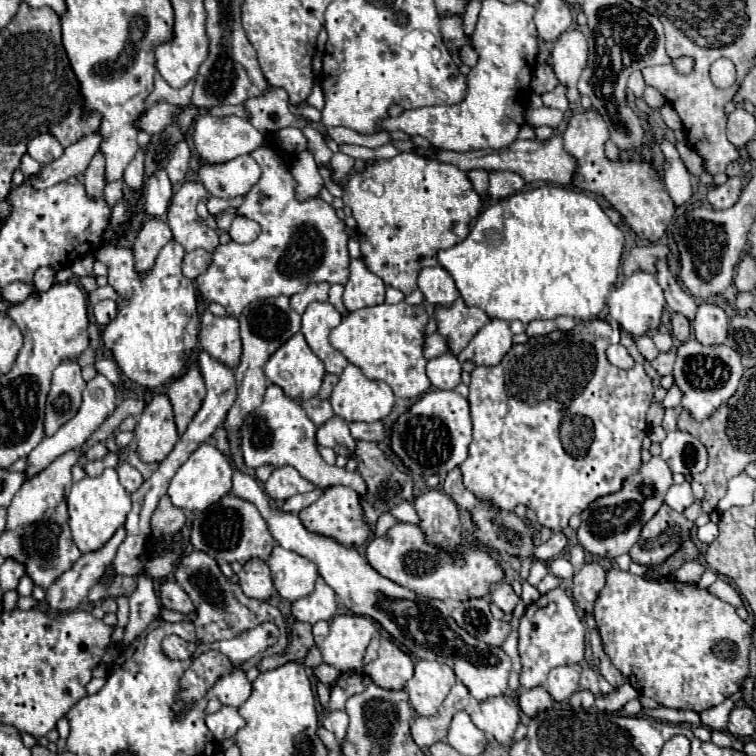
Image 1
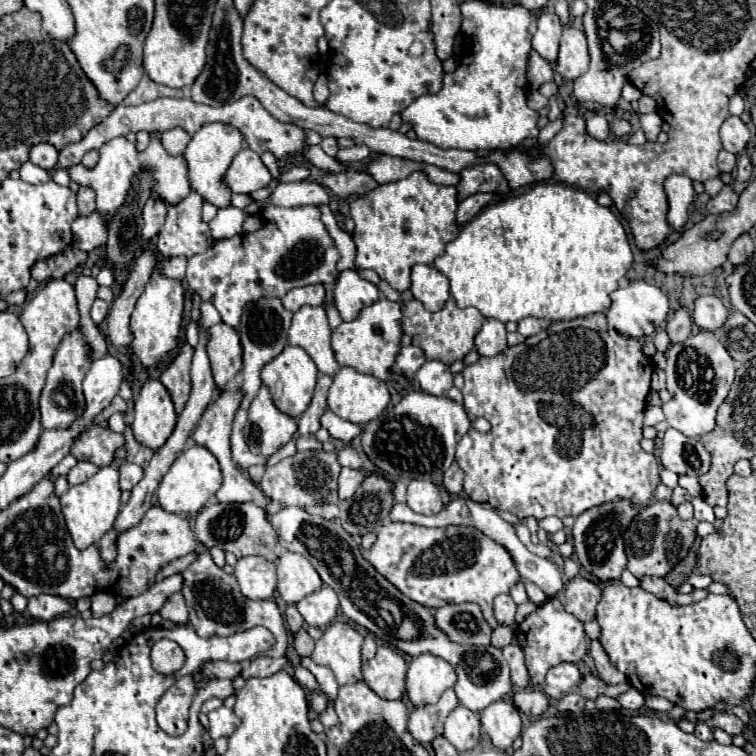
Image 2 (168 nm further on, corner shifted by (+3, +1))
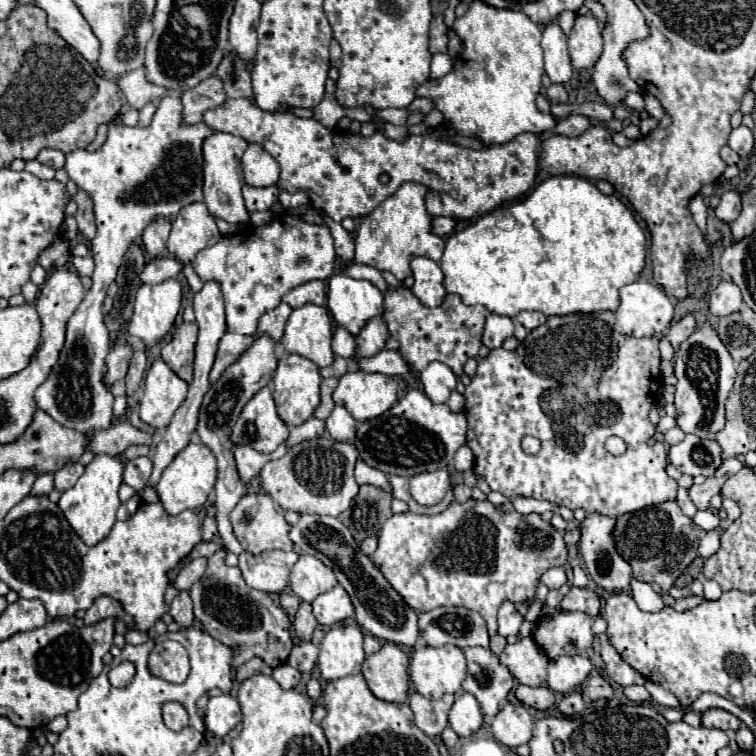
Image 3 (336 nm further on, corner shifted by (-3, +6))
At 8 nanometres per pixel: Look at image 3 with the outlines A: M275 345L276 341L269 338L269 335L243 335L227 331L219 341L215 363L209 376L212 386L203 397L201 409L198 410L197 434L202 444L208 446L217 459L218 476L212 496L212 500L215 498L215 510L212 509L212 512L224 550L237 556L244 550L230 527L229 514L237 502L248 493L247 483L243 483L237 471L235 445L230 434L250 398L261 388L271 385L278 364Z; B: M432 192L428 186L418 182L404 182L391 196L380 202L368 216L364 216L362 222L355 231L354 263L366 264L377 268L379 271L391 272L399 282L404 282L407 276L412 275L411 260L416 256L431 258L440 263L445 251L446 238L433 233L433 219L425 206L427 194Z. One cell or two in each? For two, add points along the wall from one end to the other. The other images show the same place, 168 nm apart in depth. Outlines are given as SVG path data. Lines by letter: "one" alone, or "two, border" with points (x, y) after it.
A: two, border (255, 336), (252, 344), (212, 383)
B: one

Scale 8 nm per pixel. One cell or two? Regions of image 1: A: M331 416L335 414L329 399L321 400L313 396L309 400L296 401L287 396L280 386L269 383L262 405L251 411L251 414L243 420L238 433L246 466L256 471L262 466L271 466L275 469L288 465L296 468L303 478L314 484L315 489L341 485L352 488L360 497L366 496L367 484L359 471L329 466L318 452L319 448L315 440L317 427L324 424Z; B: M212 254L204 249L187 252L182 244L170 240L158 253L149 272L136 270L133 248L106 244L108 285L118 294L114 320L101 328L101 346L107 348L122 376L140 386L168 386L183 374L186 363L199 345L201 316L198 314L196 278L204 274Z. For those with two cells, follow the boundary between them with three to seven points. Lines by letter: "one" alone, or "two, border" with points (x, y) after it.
A: two, border (299, 401), (298, 403), (307, 417), (317, 426)
B: two, border (187, 252), (183, 256), (181, 271), (193, 282)

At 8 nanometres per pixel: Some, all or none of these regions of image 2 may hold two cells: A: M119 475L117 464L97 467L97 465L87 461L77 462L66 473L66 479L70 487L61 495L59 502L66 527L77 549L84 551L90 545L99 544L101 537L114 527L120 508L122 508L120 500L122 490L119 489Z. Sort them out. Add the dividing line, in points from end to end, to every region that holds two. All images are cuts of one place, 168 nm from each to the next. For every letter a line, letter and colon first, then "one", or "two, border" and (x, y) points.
A: two, border (100, 468), (83, 482), (70, 486)

